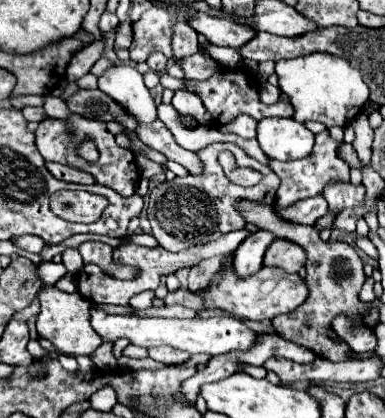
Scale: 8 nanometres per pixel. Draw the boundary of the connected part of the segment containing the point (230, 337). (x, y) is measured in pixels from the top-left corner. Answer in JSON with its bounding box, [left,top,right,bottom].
[91,306,257,356]

